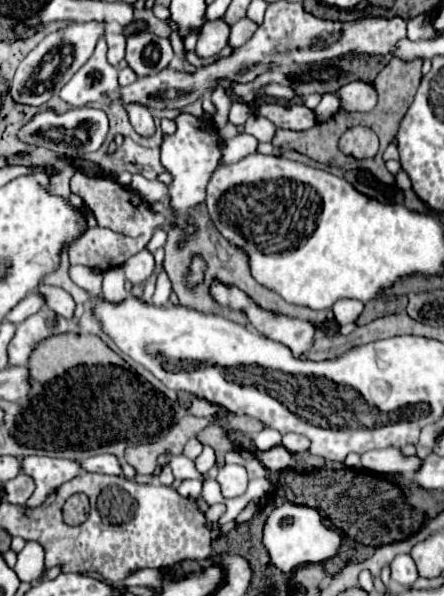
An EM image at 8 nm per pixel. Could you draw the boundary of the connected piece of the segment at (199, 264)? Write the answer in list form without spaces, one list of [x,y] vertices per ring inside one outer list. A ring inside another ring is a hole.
[[[195,255],[195,257],[191,259],[189,271],[187,271],[187,275],[185,275],[185,283],[187,283],[187,287],[195,287],[195,285],[203,283],[205,269],[207,269],[207,263],[205,263],[205,259],[201,259],[199,255]]]

